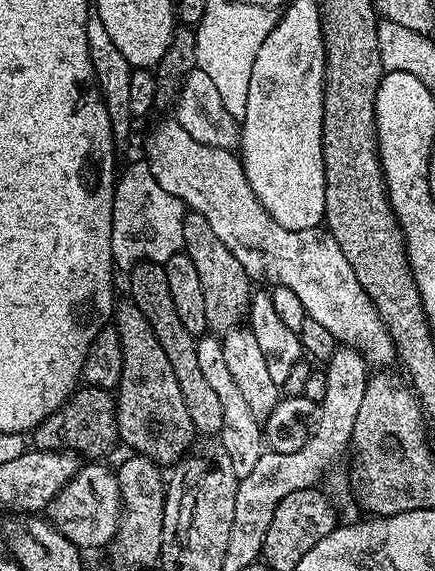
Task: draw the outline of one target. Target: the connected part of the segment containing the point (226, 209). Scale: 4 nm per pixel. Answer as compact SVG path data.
M168 118L167 121L157 125L150 134L147 140L147 155L145 155L145 161L153 174L153 178L161 184L162 189L167 190L169 194L175 195L190 211L201 214L205 218L205 222L209 222L210 228L217 233L217 238L221 238L221 242L225 242L225 246L233 254L233 258L237 258L237 262L241 262L241 266L245 266L245 274L249 274L252 281L259 282L259 280L268 280L271 286L293 290L293 294L297 294L297 298L301 298L301 306L307 312L307 319L317 322L320 326L325 326L325 330L329 330L329 334L333 334L333 338L336 342L340 342L349 348L359 349L359 352L366 358L368 365L391 366L387 364L396 363L397 355L395 353L393 338L389 334L385 322L377 314L377 310L373 306L369 294L365 294L361 282L357 282L357 274L353 274L353 266L349 266L349 258L345 258L345 254L341 254L341 246L337 246L337 238L333 238L333 234L328 232L326 227L323 226L310 228L309 230L285 230L285 226L278 224L278 222L263 209L261 202L257 198L257 194L253 194L253 188L249 186L249 178L245 178L242 159L240 159L238 155L235 155L230 149L205 146L203 143L197 142L195 138L192 138L191 135L186 133L185 128L181 126L177 120Z

